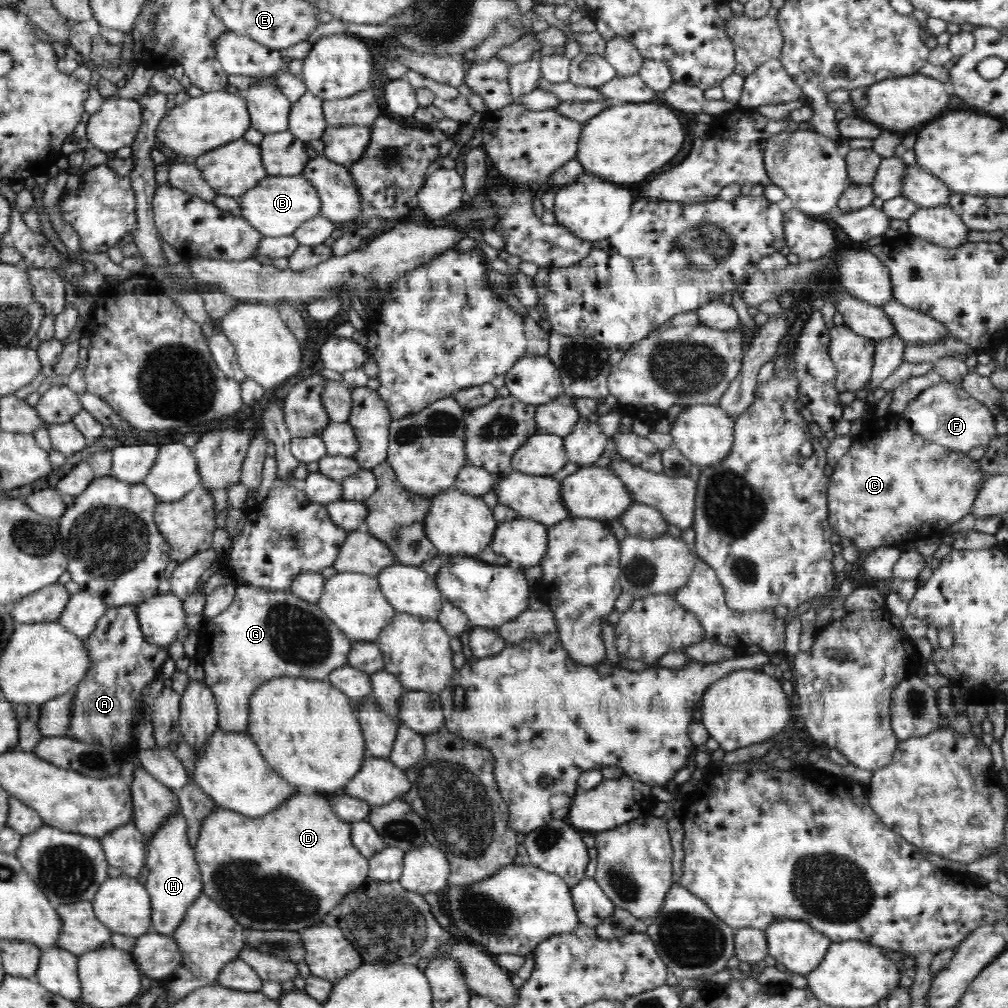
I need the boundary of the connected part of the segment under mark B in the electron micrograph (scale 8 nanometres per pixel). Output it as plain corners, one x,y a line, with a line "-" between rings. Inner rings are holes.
302,174
266,176
255,188
239,197
240,216
265,237
294,235
294,232
314,216
319,216
319,192

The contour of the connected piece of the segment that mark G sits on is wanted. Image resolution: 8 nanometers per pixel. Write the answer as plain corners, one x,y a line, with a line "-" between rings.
237,585
234,601
201,626
195,660
204,667
205,686
213,692
219,729
246,731
250,696
272,678
304,677
327,681
332,671
349,665
352,640
311,603
289,590

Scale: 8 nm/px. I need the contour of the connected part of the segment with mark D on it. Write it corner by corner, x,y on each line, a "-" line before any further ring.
300,794
300,798
286,800
268,815
256,819
216,808
204,818
195,845
203,893
226,909
244,929
302,932
323,924
322,918
369,879
369,860
352,842
351,823
339,819
330,806
322,796

